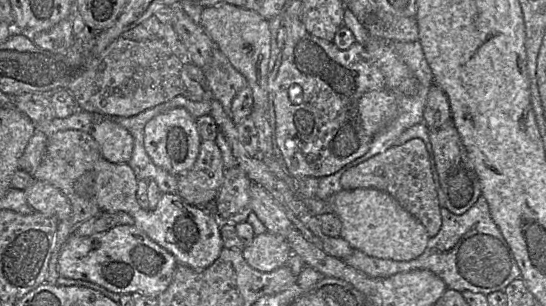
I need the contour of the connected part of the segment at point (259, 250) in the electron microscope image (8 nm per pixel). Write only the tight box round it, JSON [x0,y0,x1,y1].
[242,231,292,272]

